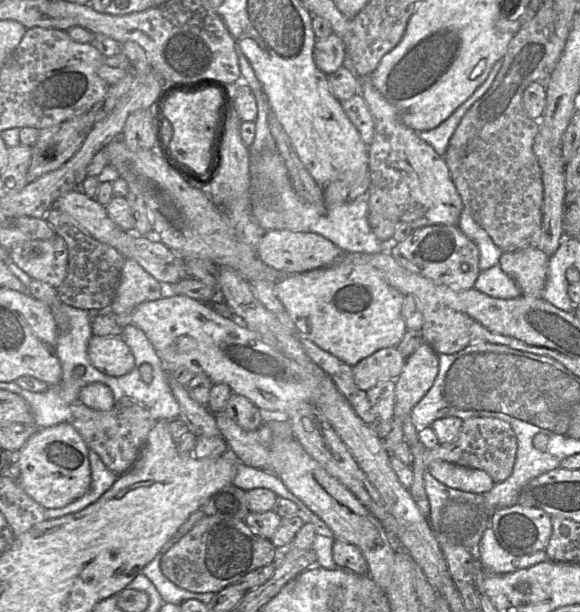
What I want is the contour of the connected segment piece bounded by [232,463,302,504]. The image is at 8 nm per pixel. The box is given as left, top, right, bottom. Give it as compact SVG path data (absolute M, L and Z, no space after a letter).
M242 463L237 465L232 484L245 491L255 488L266 488L273 491L277 497L291 500L295 504L302 503L275 474Z

